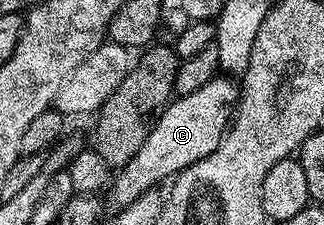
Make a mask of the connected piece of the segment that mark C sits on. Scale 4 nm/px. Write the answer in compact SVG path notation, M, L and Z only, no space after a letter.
M218 76L203 84L203 88L190 94L174 97L159 116L155 128L151 128L151 136L143 140L143 148L131 156L125 166L114 173L112 182L107 187L106 203L113 208L133 204L139 196L148 190L160 187L160 182L168 183L176 178L181 170L191 164L203 160L203 156L211 156L215 148L223 140L225 131L237 109L239 86L236 81Z

